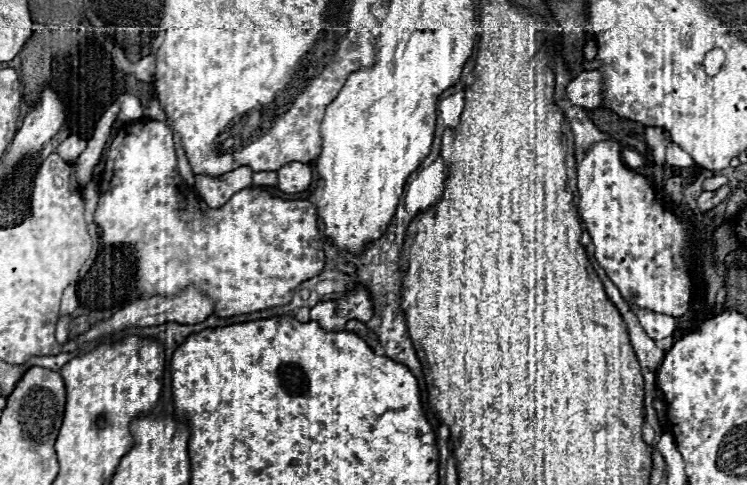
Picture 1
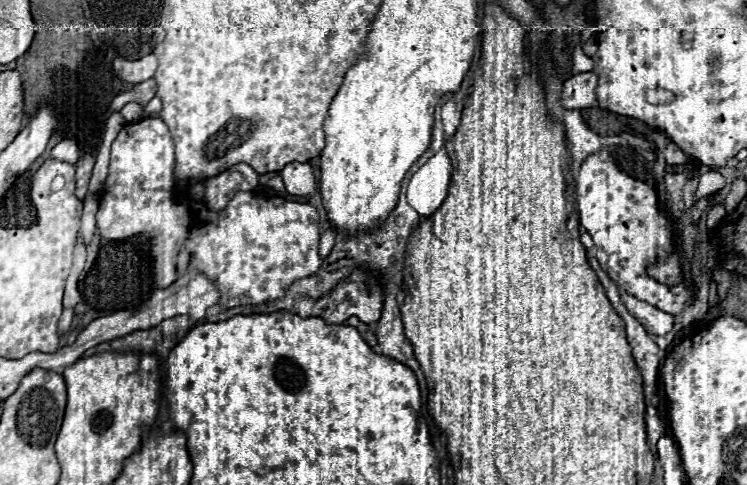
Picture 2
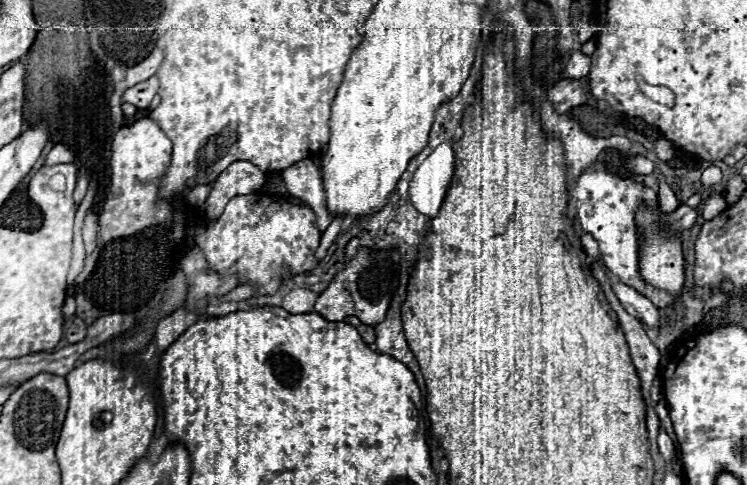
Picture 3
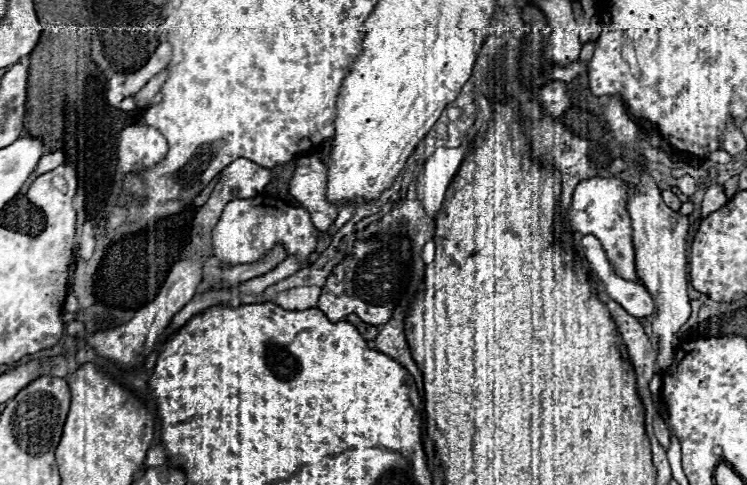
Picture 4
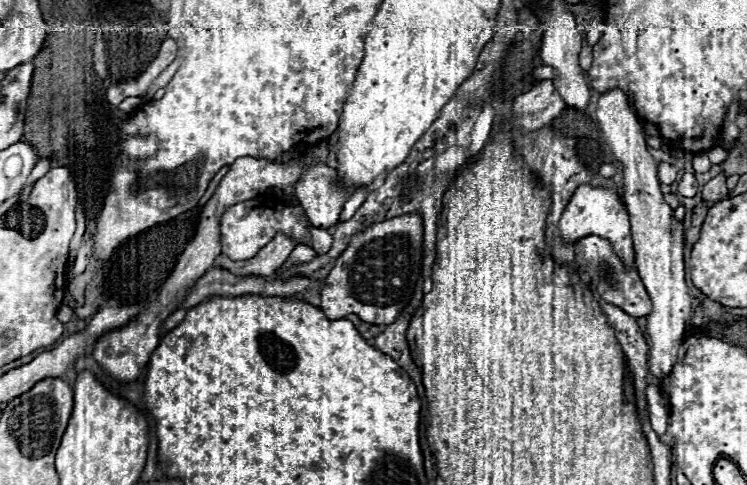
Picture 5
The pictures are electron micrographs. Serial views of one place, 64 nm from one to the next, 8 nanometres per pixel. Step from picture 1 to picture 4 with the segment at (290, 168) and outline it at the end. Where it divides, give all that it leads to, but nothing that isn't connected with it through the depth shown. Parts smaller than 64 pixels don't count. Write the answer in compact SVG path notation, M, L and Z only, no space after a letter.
M304 156L296 162L290 178L290 194L310 212L314 226L326 232L336 220L338 208L326 200L326 164L316 156Z

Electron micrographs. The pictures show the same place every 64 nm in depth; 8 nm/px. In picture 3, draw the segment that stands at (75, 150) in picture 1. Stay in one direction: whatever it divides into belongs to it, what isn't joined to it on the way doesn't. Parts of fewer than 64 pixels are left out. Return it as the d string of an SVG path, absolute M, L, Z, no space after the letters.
M56 144L50 154L44 160L44 166L54 166L54 164L68 164L74 162L74 152L68 148L68 144Z

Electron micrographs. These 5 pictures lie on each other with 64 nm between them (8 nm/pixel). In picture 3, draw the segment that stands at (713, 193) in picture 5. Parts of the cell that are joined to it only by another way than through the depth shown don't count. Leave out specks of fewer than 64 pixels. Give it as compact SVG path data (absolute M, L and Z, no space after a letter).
M708 196L706 202L704 202L704 208L702 208L702 218L708 222L708 220L714 220L716 216L720 216L720 212L724 212L726 208L726 200L722 196Z

